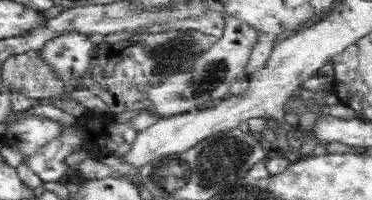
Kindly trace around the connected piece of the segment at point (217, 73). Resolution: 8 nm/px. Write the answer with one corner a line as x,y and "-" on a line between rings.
233,16
227,17
225,23
223,35
192,61
189,71
169,74
156,84
148,85
145,96
151,102
151,114
160,119
204,110
229,95
229,87
245,73
248,58
261,37
261,30

